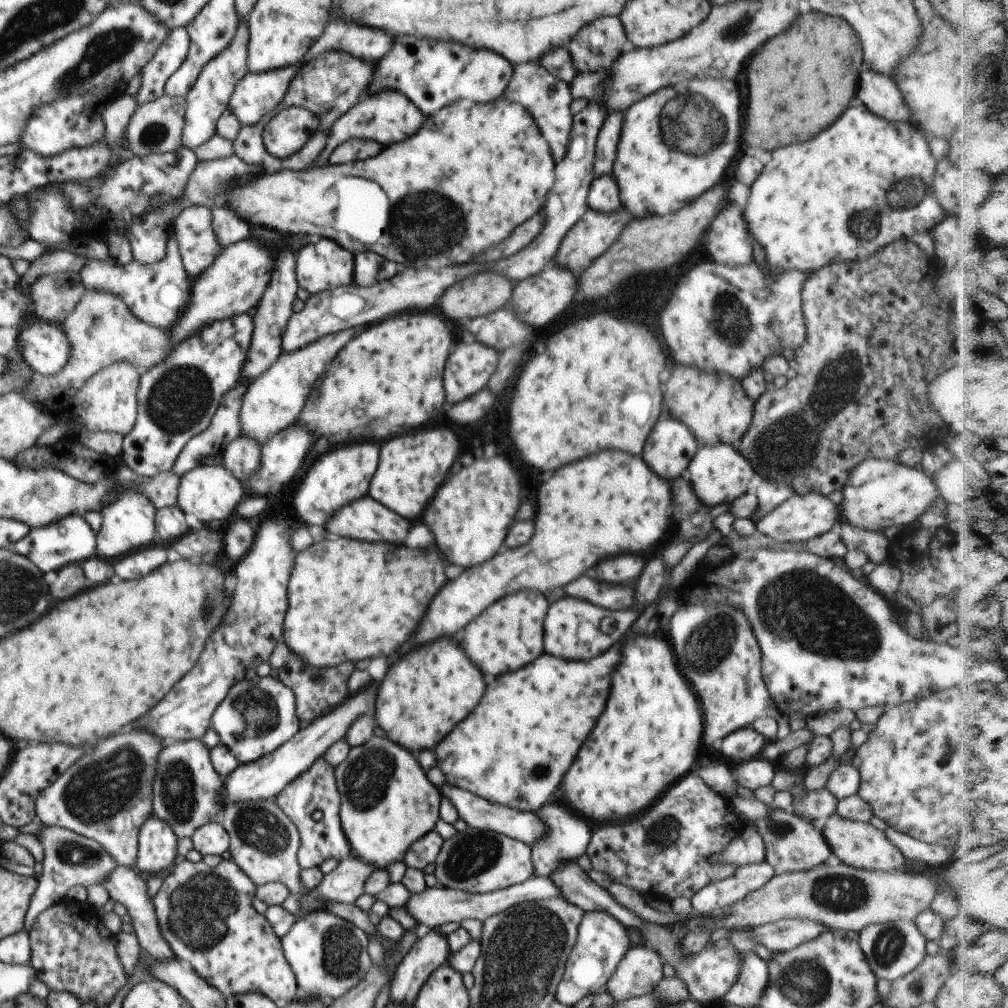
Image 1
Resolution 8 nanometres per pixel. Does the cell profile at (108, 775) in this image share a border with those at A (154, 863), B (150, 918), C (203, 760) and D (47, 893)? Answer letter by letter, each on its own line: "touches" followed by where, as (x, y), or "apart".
A: touches (138, 840)
B: touches (126, 866)
C: touches (154, 779)
D: touches (87, 837)

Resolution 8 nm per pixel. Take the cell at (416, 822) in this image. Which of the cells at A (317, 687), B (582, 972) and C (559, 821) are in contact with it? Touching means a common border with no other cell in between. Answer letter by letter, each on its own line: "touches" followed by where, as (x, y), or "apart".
A: apart
B: apart
C: apart

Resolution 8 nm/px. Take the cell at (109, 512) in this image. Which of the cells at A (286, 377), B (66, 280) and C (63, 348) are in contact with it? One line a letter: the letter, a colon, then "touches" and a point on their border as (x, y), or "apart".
A: apart
B: apart
C: apart

